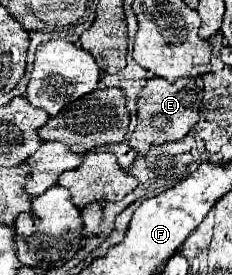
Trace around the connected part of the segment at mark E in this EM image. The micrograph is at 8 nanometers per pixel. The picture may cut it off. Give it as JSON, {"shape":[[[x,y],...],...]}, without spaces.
{"shape":[[[156,77],[146,81],[146,87],[142,89],[138,101],[138,125],[128,145],[138,155],[144,157],[152,145],[164,145],[184,139],[190,133],[190,129],[198,123],[200,103],[202,103],[202,89],[196,85],[194,79],[178,79],[176,83],[168,83]]]}

